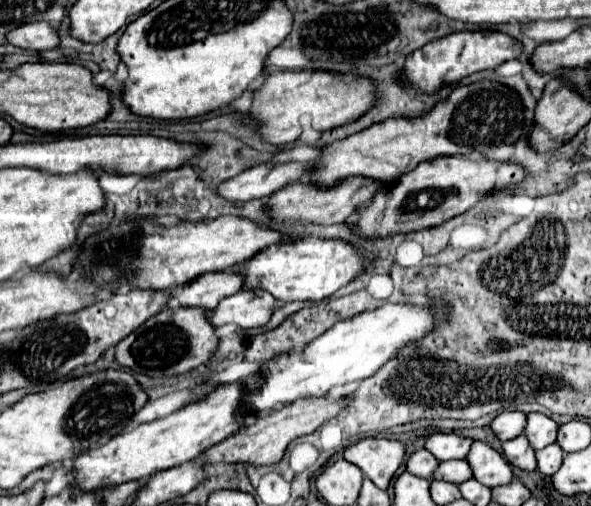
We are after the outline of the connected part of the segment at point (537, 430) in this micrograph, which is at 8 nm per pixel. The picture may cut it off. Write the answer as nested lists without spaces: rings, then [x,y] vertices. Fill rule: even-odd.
[[[529,412],[523,434],[529,440],[529,444],[533,446],[533,450],[541,450],[555,442],[557,430],[559,430],[559,426],[549,416],[545,416],[541,412]]]

